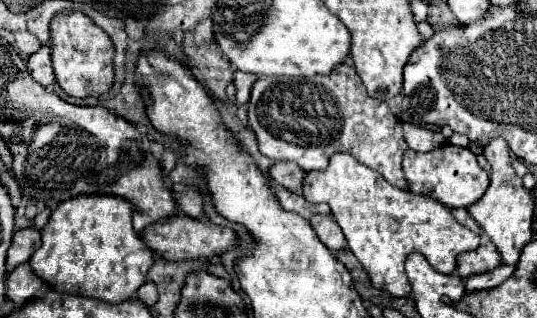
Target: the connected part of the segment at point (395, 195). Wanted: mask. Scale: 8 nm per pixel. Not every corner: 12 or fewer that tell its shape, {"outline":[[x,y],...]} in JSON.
{"outline":[[334,154],[306,172],[372,284],[412,294],[404,262],[454,274],[480,246],[450,208]]}

